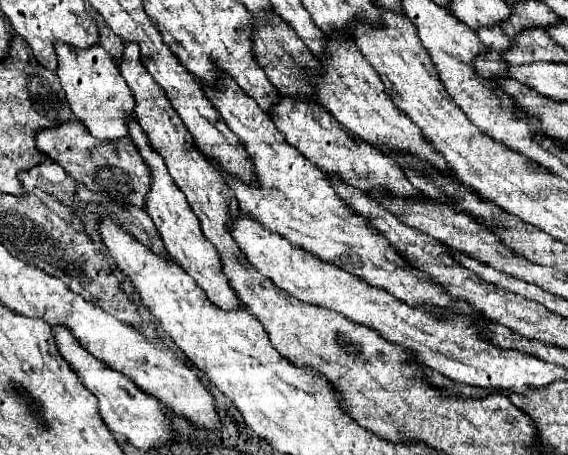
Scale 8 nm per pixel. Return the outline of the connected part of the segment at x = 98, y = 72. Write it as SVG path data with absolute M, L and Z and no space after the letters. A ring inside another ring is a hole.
M57 42L55 52L59 60L57 76L75 118L81 120L87 130L99 140L117 140L127 136L125 116L133 112L135 100L131 98L131 90L127 90L127 84L123 82L123 76L115 66L113 56L99 44L89 48L75 48L71 44Z

